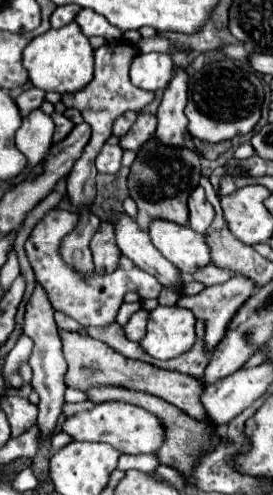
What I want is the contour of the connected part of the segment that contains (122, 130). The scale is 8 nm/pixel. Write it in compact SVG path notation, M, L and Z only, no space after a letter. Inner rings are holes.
M128 110L126 114L122 114L122 116L114 122L114 130L112 130L112 132L114 132L116 136L124 136L124 134L130 130L130 126L134 124L134 120L136 120L136 114L134 114L132 110Z

